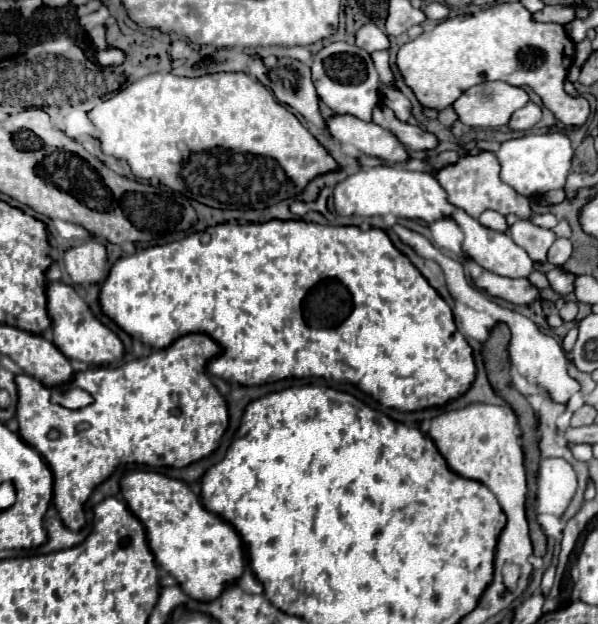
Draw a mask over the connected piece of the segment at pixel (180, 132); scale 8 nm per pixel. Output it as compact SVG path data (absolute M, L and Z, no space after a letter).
M150 73L134 83L128 83L124 87L120 87L110 99L102 101L100 105L96 105L92 111L88 111L88 119L92 121L92 125L100 131L100 149L106 155L112 155L120 161L126 161L132 169L132 173L138 179L152 179L156 177L162 185L170 187L172 191L178 191L190 199L196 199L198 203L204 203L208 207L218 207L218 209L264 209L270 207L274 203L280 203L284 199L296 197L310 179L334 171L338 169L336 161L328 155L328 151L312 137L312 133L288 111L286 105L278 103L274 93L270 89L266 89L260 81L256 81L254 77L246 75L246 73L212 73L212 75L202 75L202 77L178 77L172 73Z

